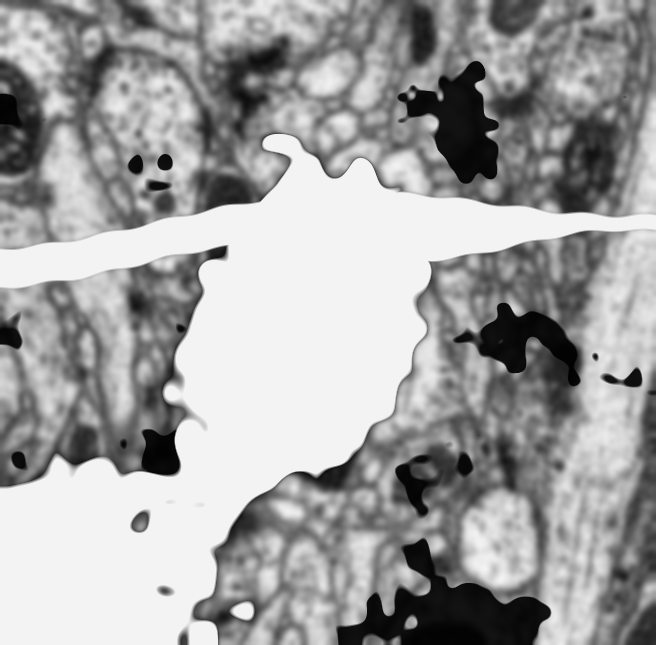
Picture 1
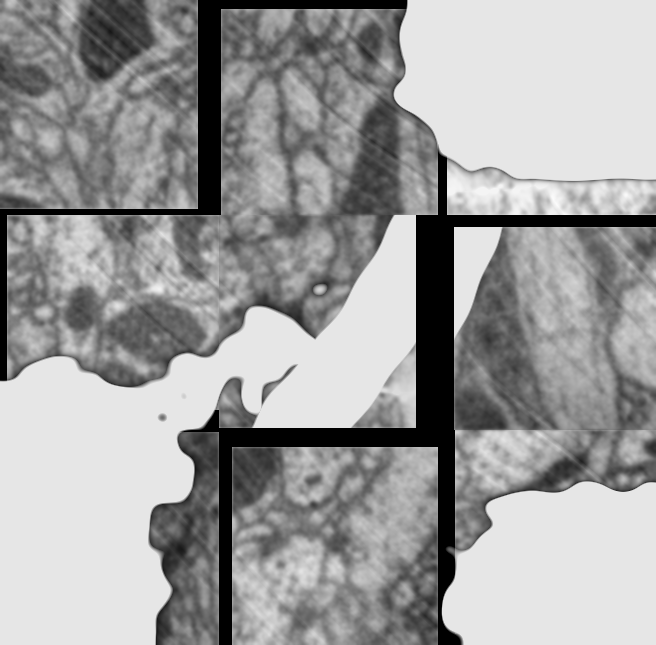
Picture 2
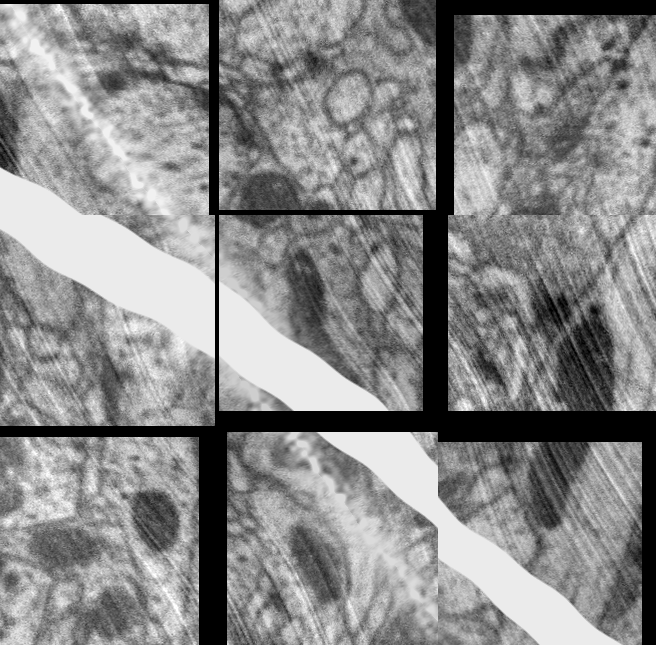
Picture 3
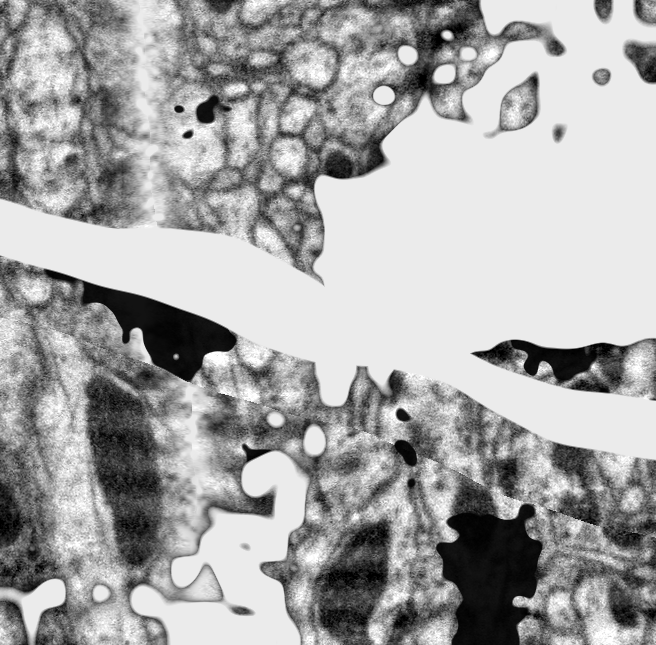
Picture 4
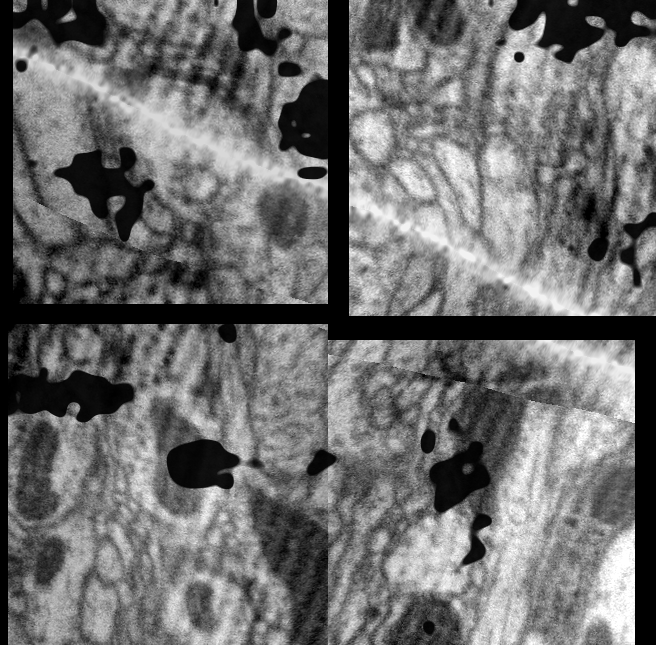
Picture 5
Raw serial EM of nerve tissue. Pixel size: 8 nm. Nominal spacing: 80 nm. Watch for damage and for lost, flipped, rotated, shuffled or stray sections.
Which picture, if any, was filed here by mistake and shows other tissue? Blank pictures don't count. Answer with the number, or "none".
none

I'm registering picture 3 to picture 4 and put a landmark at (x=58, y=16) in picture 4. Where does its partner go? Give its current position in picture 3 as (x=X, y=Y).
(x=640, y=48)

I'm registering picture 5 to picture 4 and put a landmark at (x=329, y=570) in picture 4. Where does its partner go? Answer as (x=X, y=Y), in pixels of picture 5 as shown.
(x=326, y=537)

